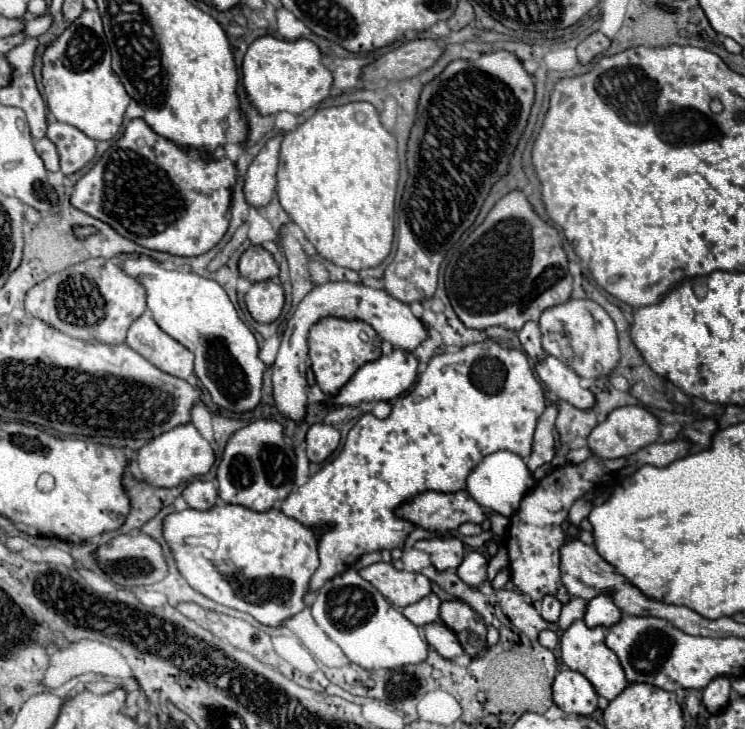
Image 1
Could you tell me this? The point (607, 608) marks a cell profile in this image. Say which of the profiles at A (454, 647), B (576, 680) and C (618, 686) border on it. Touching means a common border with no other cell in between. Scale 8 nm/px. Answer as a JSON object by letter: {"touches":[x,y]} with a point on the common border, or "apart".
{"A":"apart","B":"apart","C":{"touches":[593,627]}}

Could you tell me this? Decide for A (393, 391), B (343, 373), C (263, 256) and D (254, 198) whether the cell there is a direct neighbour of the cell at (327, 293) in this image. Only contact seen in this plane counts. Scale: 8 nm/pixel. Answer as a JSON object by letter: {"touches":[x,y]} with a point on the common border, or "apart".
{"A":{"touches":[403,349]},"B":{"touches":[339,318]},"C":"apart","D":"apart"}

